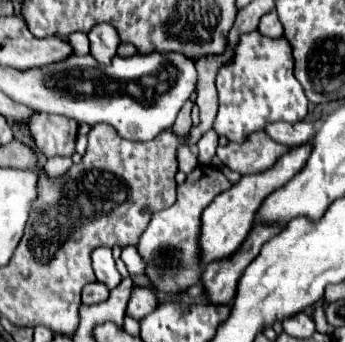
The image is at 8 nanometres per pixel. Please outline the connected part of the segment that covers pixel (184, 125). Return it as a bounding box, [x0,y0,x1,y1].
[172,102,192,140]

